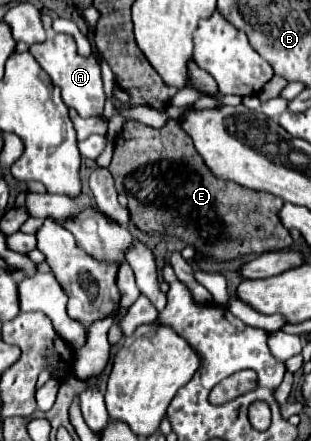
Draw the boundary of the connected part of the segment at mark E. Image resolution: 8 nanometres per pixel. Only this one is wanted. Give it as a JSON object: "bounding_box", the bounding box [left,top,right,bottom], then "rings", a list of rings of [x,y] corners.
{"bounding_box":[109,119,293,261],"rings":[[[133,119],[125,121],[115,139],[109,171],[115,179],[115,189],[129,199],[131,221],[149,235],[167,233],[179,237],[193,245],[197,253],[215,261],[283,251],[293,245],[289,231],[277,217],[283,201],[271,193],[251,191],[213,177],[177,119],[169,119],[161,129]]]}

